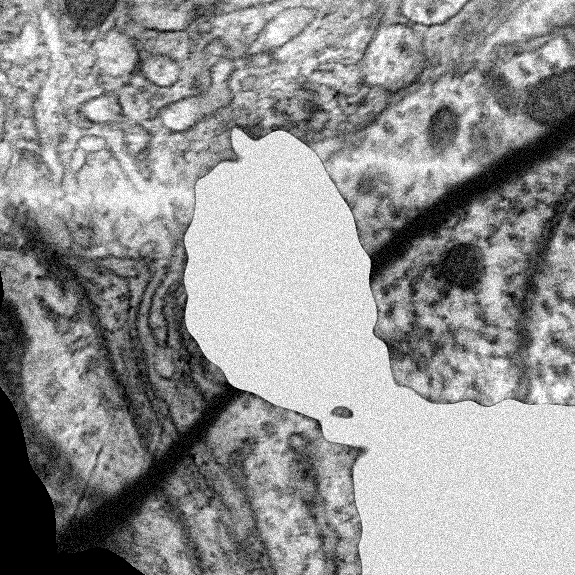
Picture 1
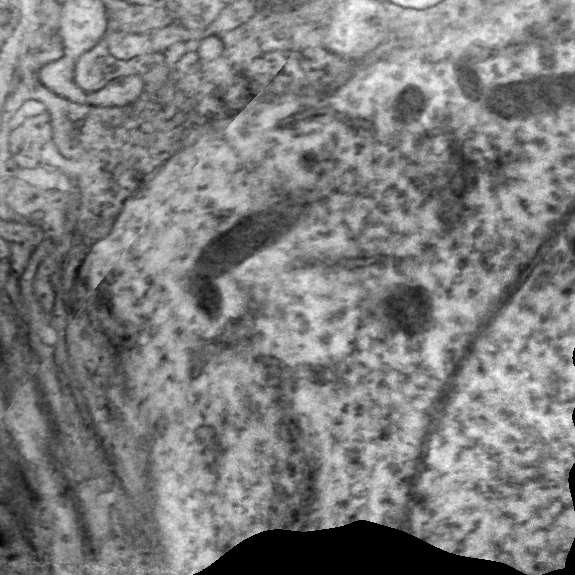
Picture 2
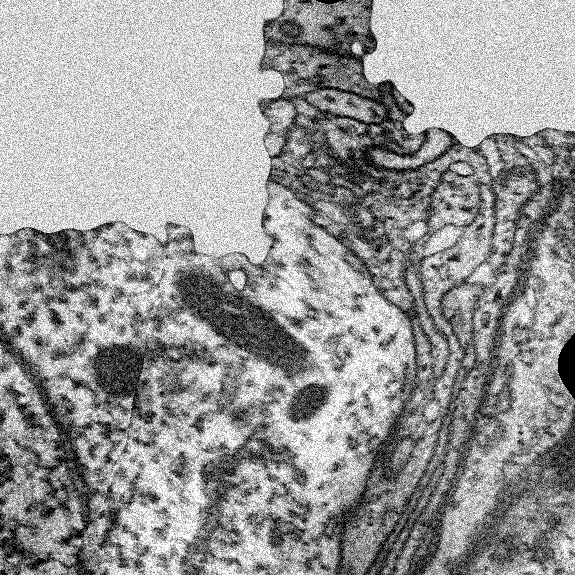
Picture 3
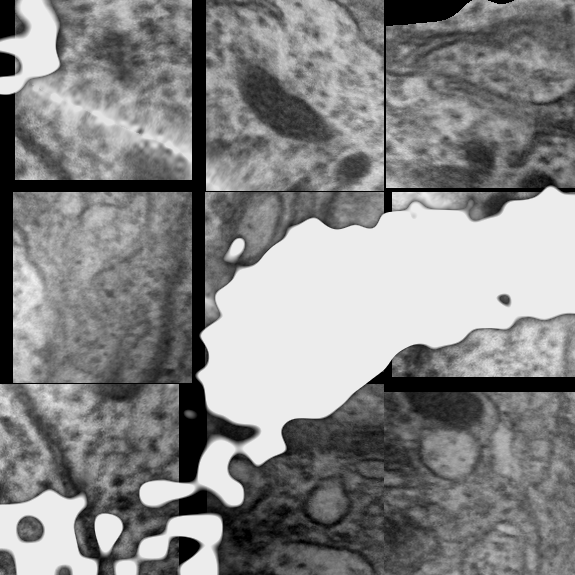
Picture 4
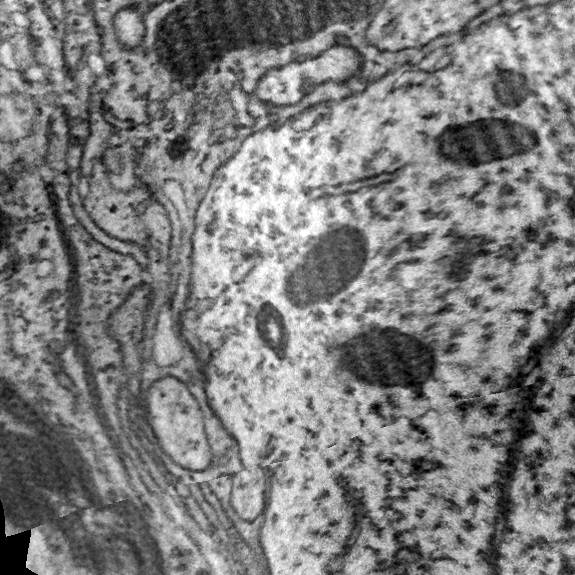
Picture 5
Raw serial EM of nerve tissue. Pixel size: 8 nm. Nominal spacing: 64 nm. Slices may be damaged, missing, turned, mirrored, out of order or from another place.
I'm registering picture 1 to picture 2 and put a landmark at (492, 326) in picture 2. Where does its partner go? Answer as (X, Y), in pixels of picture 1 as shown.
(543, 260)

